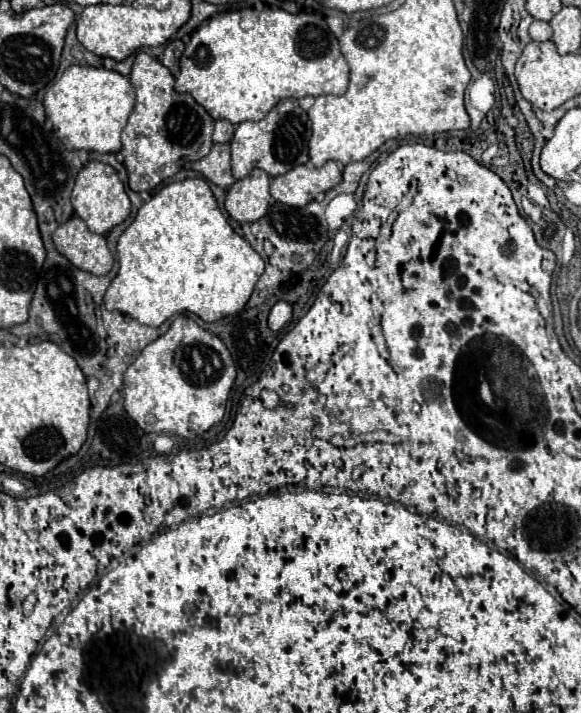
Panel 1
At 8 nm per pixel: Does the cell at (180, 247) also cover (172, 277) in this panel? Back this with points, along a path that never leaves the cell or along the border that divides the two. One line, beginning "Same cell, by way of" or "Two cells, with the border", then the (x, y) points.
Same cell, by way of (179, 269)

